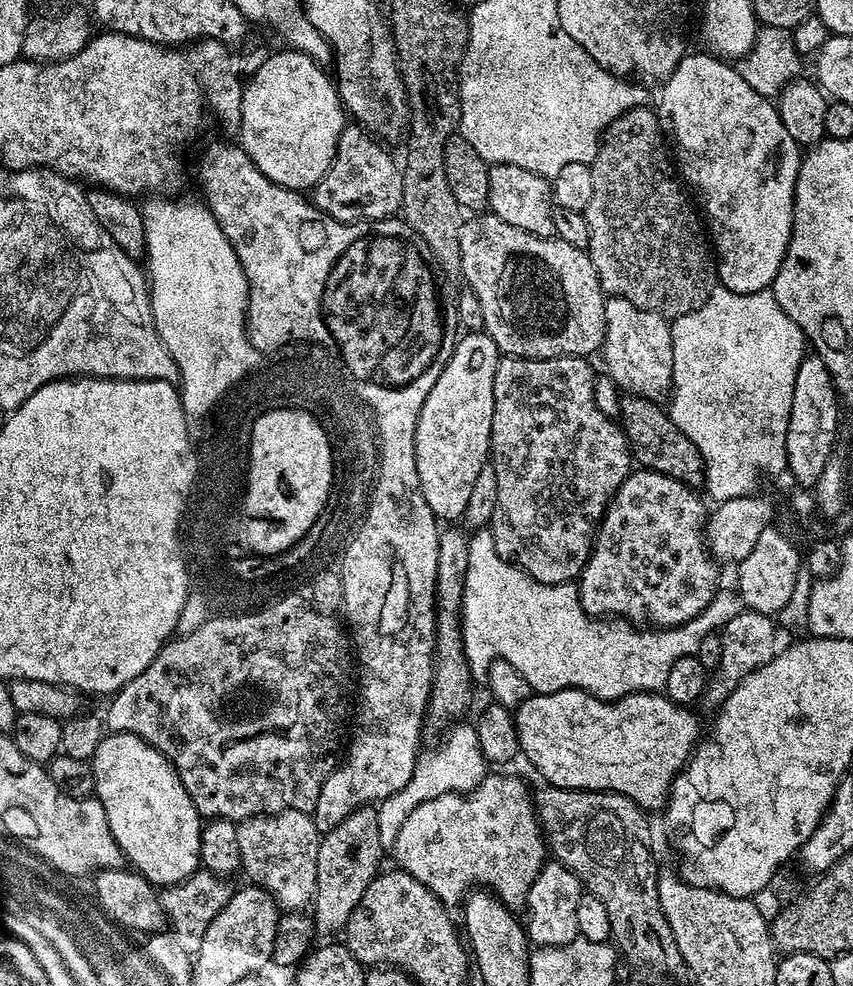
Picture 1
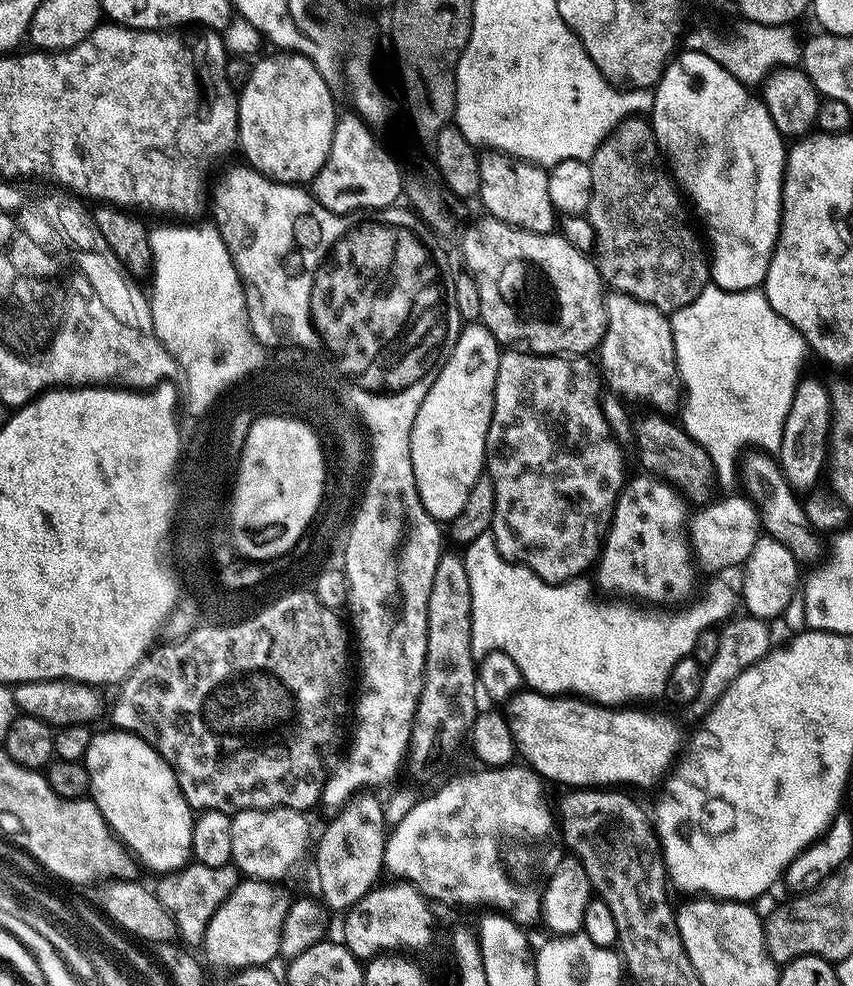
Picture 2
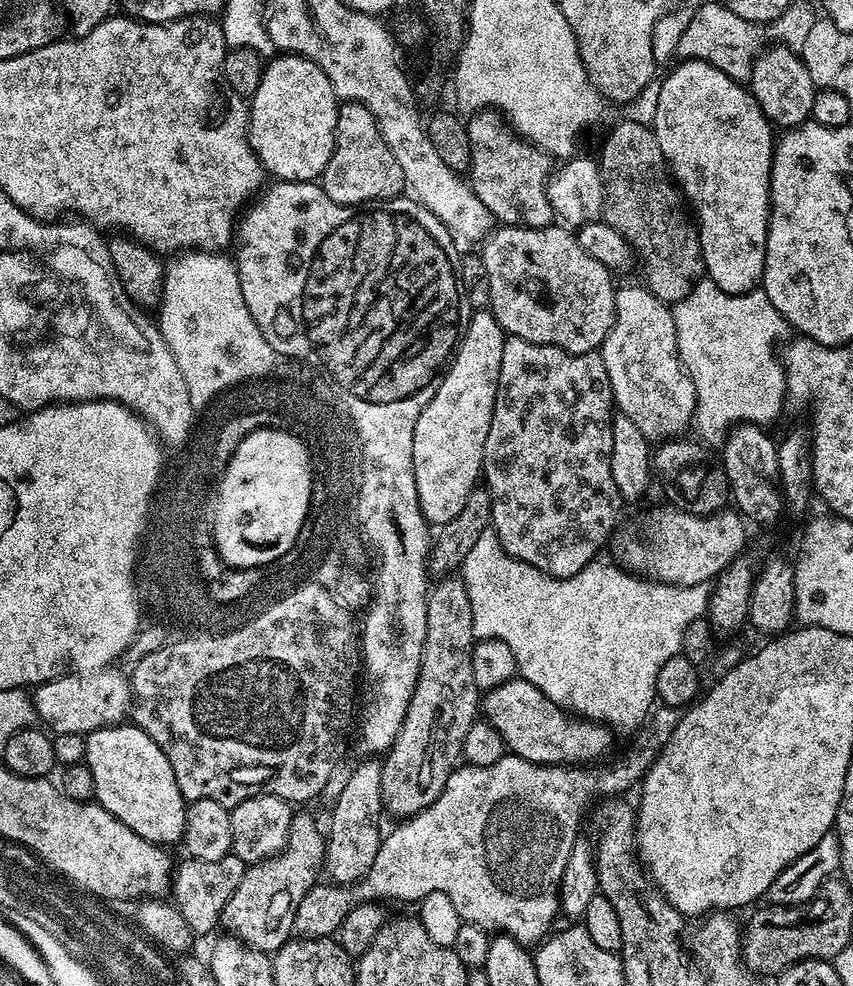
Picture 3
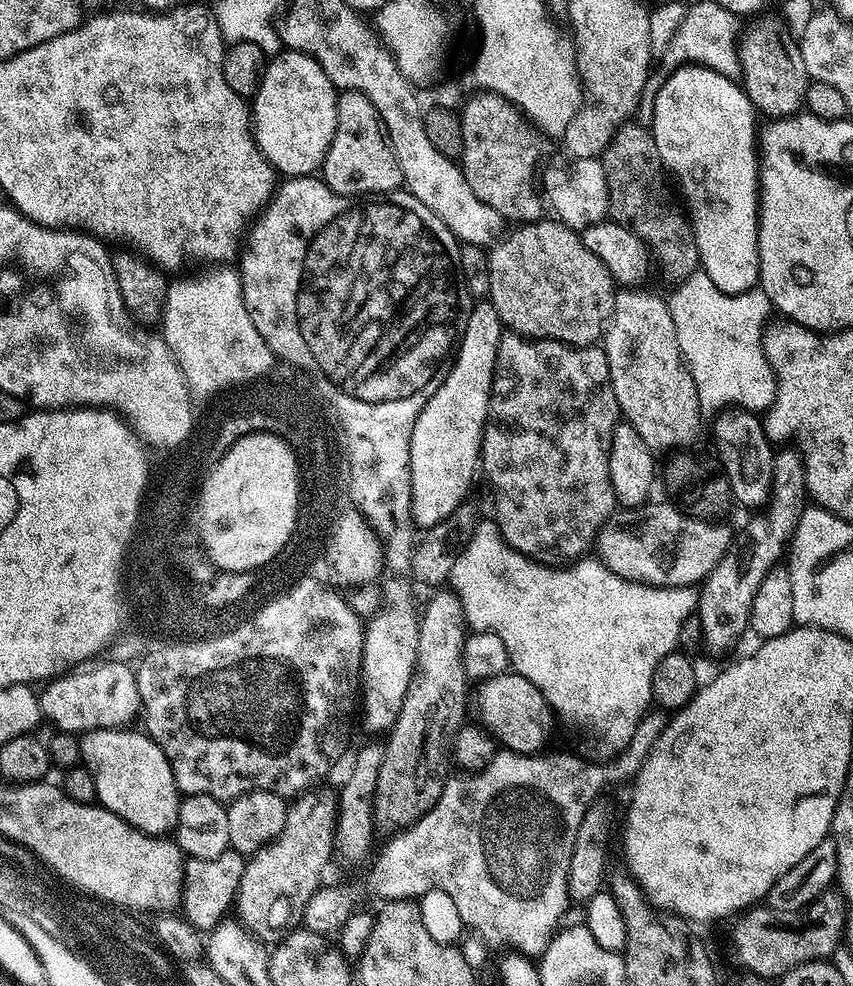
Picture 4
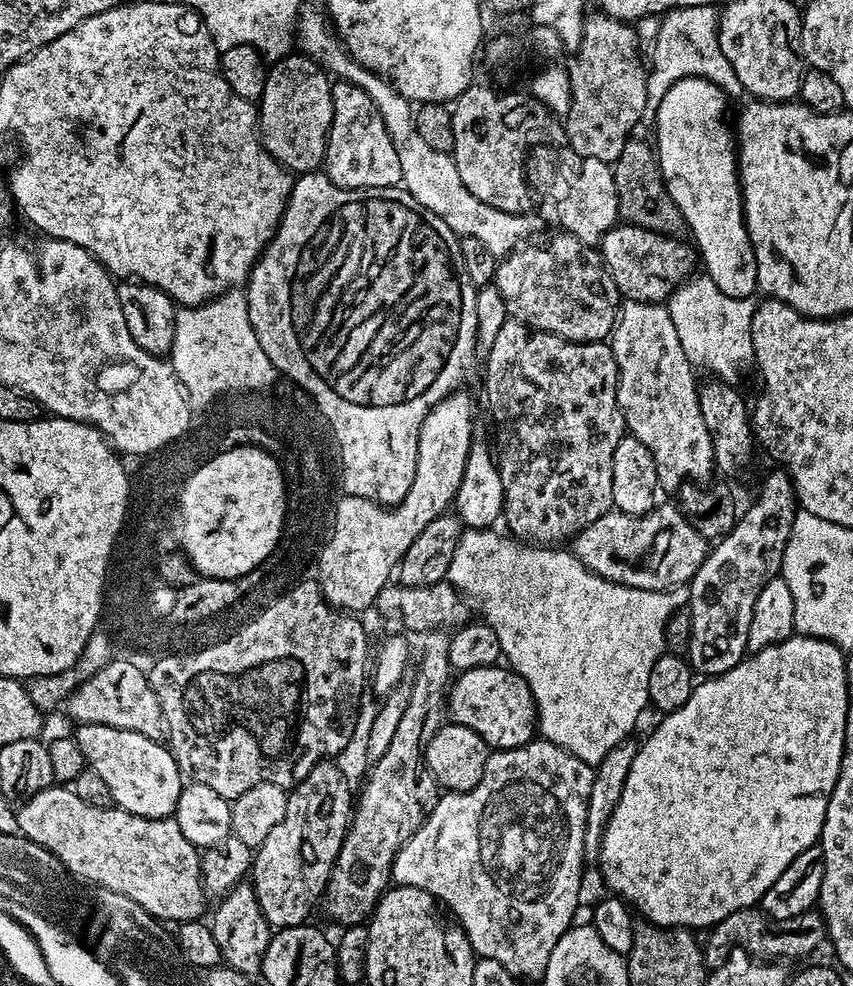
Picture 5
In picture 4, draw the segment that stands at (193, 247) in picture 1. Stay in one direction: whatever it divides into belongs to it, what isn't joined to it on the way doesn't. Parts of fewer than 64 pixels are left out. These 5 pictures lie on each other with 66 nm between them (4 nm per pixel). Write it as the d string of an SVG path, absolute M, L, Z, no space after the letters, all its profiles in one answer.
M212 270L209 276L204 276L201 280L180 280L171 285L168 289L168 297L164 303L164 315L162 317L162 335L164 343L168 345L172 356L176 360L176 365L182 370L185 377L192 379L192 385L202 390L208 388L216 388L223 386L227 380L245 380L250 374L251 376L266 376L274 367L274 357L271 350L266 346L266 342L262 338L262 334L258 334L258 326L254 326L254 322L250 322L250 314L246 310L246 302L242 294L242 286L240 285L239 275L235 271L224 272L228 270Z

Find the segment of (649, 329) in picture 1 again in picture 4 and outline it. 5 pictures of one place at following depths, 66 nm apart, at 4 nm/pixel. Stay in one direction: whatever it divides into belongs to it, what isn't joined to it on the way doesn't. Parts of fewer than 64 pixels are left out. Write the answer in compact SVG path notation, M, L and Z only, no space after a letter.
M620 290L616 293L616 301L614 302L614 310L612 311L612 319L602 337L602 347L606 358L610 362L610 378L614 386L614 394L616 401L620 407L620 415L630 426L634 426L634 430L638 430L638 435L642 438L642 442L646 442L646 446L652 448L653 453L668 452L671 448L674 450L684 450L687 444L692 444L696 440L696 435L700 432L700 415L702 409L700 407L700 399L696 393L694 386L694 378L688 372L688 365L684 363L684 357L680 354L678 346L678 338L674 334L674 318L670 318L670 310L668 309L667 299L662 295L655 296L652 292L640 292L644 290Z

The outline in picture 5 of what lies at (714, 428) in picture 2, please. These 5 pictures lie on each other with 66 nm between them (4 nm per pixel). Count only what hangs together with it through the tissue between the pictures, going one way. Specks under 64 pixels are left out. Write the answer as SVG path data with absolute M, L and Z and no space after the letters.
M696 274L684 281L666 301L670 322L678 330L678 342L693 364L712 371L713 377L725 382L735 381L740 367L753 359L752 315L756 304L751 299L730 298L718 290L707 274Z

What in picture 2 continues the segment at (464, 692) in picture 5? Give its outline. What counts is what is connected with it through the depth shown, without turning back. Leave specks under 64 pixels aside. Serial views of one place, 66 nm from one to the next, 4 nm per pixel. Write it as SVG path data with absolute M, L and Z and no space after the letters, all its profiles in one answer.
M521 690L507 701L506 715L519 759L545 781L572 784L568 786L576 790L592 790L597 786L628 786L624 784L648 788L651 784L659 785L665 773L673 767L682 748L681 725L676 725L668 716L639 712L638 709L636 706L605 706L583 698L545 696L543 692Z

